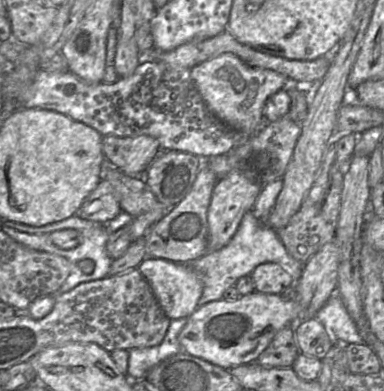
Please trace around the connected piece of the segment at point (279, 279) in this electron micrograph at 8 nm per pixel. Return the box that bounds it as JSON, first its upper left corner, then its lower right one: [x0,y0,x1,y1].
[251,263,294,294]

